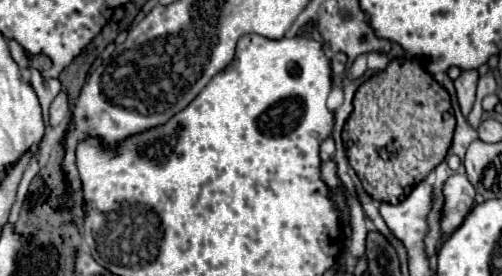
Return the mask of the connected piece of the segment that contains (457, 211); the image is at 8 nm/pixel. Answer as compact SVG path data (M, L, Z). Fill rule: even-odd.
M456 173L446 181L444 193L446 193L446 205L444 205L444 217L442 217L442 231L450 235L462 225L464 217L472 209L476 189L472 187L466 175Z

